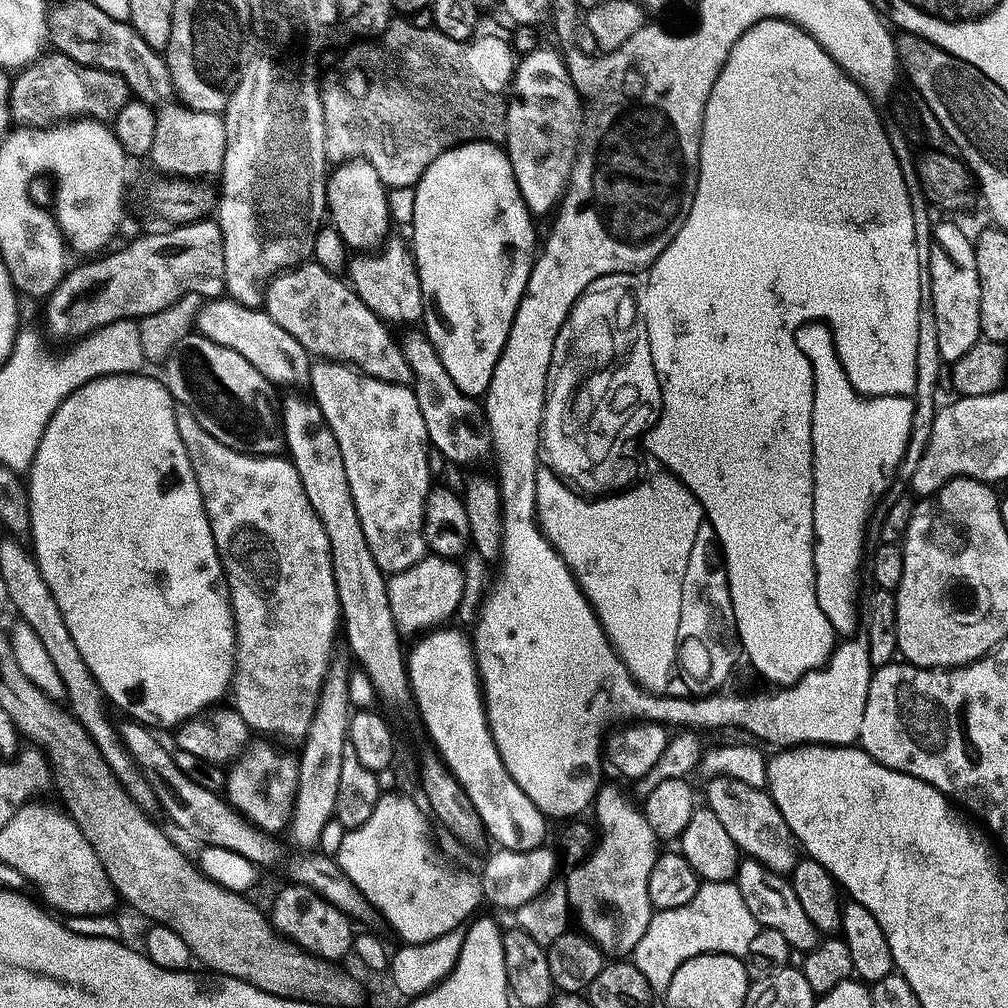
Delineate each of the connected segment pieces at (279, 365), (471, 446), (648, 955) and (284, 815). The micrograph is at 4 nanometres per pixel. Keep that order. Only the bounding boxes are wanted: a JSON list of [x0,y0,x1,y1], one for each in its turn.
[[195,298,314,385],[402,330,493,468],[634,882,761,994],[226,738,300,834]]

